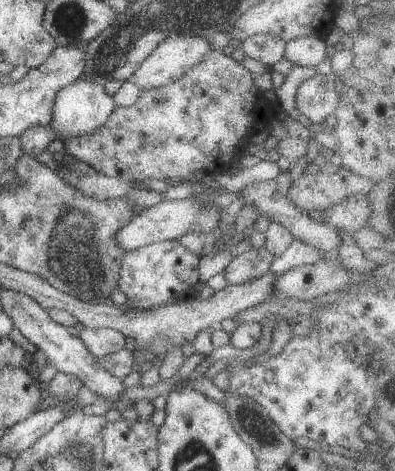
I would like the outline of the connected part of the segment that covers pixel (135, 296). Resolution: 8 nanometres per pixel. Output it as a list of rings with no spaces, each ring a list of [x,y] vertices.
[[[173,239],[153,243],[128,251],[120,270],[120,291],[126,295],[132,308],[153,309],[178,302],[194,289],[199,280],[199,256]]]

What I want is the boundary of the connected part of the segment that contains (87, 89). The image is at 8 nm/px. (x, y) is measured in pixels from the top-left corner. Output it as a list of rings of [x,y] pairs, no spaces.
[[[79,79],[60,90],[56,96],[51,128],[63,143],[83,135],[92,135],[108,122],[115,108],[113,98],[108,96],[104,87]]]

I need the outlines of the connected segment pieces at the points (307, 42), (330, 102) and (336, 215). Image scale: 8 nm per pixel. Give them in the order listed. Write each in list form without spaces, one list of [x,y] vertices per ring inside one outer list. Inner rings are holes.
[[[297,37],[285,45],[284,59],[292,65],[316,67],[326,55],[325,40],[317,37]]]
[[[316,74],[306,80],[297,90],[296,109],[304,114],[309,122],[322,121],[334,114],[339,106],[339,95],[336,93],[336,75]]]
[[[362,194],[348,196],[335,206],[324,211],[325,223],[340,232],[350,234],[360,231],[367,224],[371,214],[370,197]]]

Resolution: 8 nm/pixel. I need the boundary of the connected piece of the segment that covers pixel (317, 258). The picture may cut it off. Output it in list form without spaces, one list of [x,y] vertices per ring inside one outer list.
[[[295,238],[282,255],[275,256],[267,274],[281,275],[298,266],[314,265],[324,260],[325,253],[322,250],[317,250]]]

